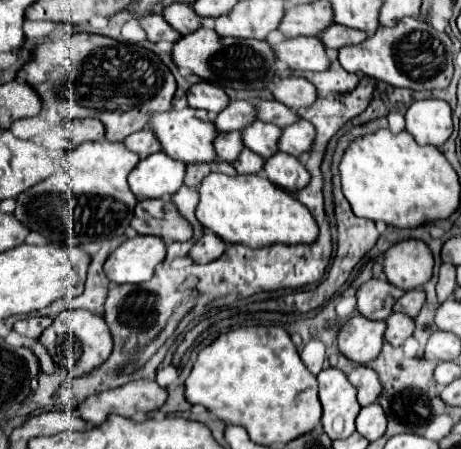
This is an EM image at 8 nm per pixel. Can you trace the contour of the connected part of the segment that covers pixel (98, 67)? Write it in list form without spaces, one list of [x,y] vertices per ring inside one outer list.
[[[73,33],[37,45],[31,53],[31,59],[17,73],[17,79],[25,81],[41,97],[43,107],[39,115],[47,123],[53,125],[61,119],[95,117],[103,121],[105,137],[109,141],[123,141],[127,135],[141,131],[151,113],[169,111],[177,87],[175,77],[153,51],[137,45],[125,45],[115,39],[103,35],[91,35],[91,33]]]

